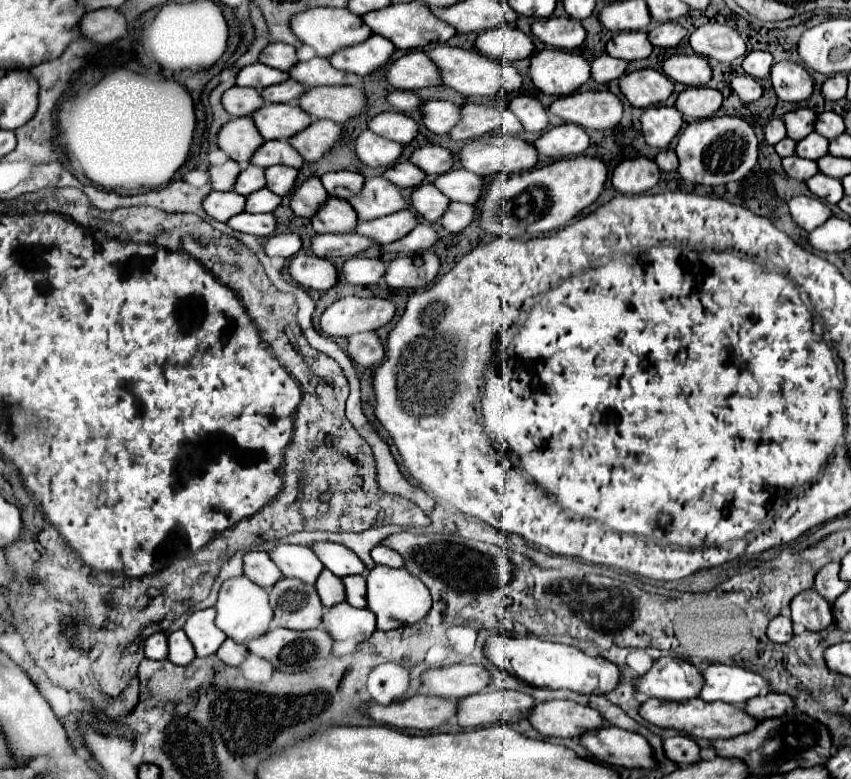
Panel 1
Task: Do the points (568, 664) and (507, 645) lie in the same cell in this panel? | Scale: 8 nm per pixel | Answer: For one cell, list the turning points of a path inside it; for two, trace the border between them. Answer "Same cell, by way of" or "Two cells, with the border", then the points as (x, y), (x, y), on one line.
Same cell, by way of (538, 661)

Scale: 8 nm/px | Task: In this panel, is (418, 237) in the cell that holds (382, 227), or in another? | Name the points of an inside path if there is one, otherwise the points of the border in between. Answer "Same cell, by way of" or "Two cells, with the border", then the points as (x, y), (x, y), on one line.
Two cells, with the border (380, 245), (400, 240), (403, 236), (409, 234), (421, 220)

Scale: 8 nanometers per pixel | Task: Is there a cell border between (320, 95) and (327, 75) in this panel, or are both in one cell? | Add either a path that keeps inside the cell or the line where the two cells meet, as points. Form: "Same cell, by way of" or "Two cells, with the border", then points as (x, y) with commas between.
Two cells, with the border (306, 87), (312, 88), (315, 86), (334, 85), (351, 85), (356, 87), (362, 87)

